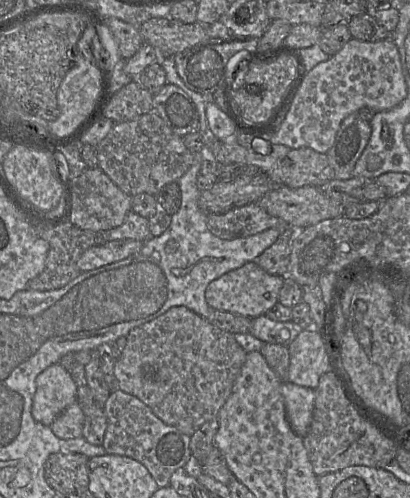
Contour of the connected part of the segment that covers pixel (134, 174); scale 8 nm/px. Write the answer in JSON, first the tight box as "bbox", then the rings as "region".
{"bbox":[96,111,196,196],"region":[[[151,111],[138,118],[117,122],[107,136],[96,145],[98,167],[126,194],[135,196],[148,193],[156,196],[167,184],[177,182],[196,160],[196,154],[184,144],[183,137],[175,134],[164,120]]]}

